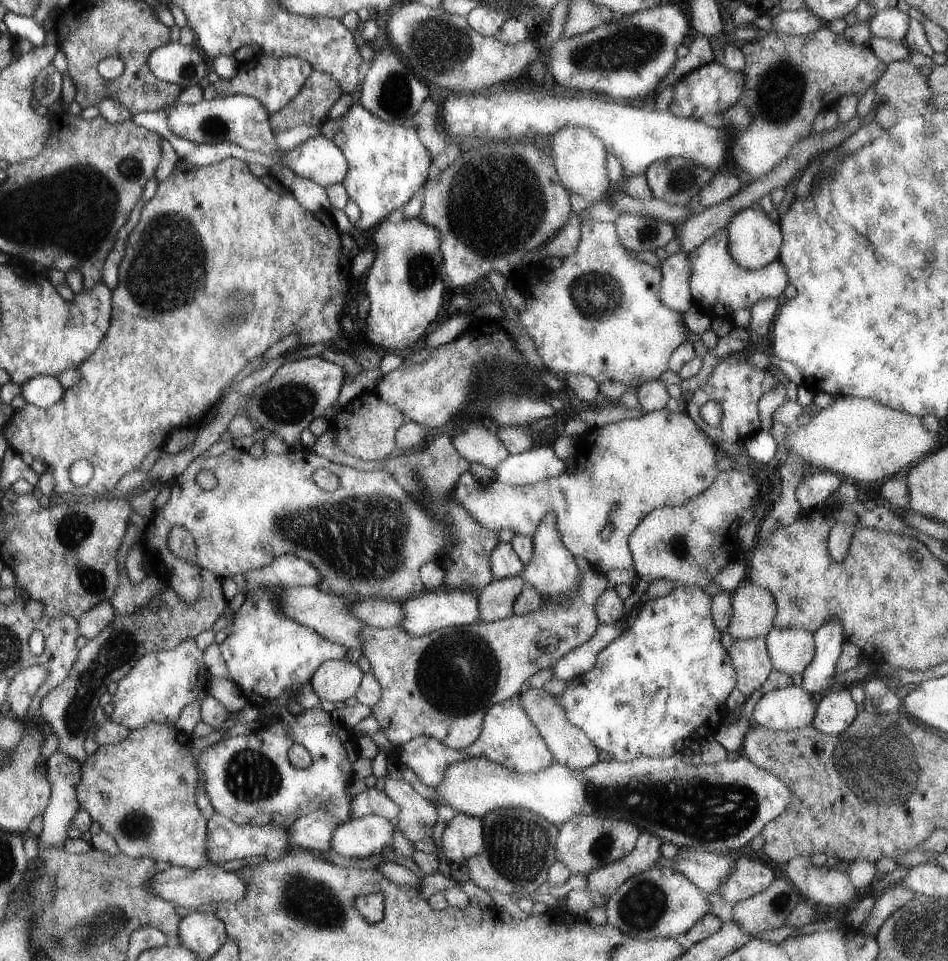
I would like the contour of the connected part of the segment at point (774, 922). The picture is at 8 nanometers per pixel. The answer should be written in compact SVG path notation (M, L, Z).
M786 878L774 879L762 892L741 900L732 909L731 920L749 935L784 925L787 914L802 900L800 892Z

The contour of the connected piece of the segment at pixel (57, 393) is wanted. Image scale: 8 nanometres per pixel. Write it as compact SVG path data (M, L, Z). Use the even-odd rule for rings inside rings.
M38 375L20 386L20 396L34 407L51 407L63 399L65 388L52 375Z

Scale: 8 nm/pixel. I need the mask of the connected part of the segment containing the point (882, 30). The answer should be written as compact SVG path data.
M890 7L886 10L876 11L867 25L874 36L903 43L906 32L908 32L910 19L907 14L901 12L897 7Z

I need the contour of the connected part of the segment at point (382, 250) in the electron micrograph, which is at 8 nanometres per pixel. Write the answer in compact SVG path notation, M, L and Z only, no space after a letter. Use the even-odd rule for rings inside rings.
M419 217L402 219L398 223L382 221L373 230L375 259L366 274L365 290L370 300L366 325L366 340L386 350L414 346L426 336L428 326L436 320L444 304L442 283L442 233Z

